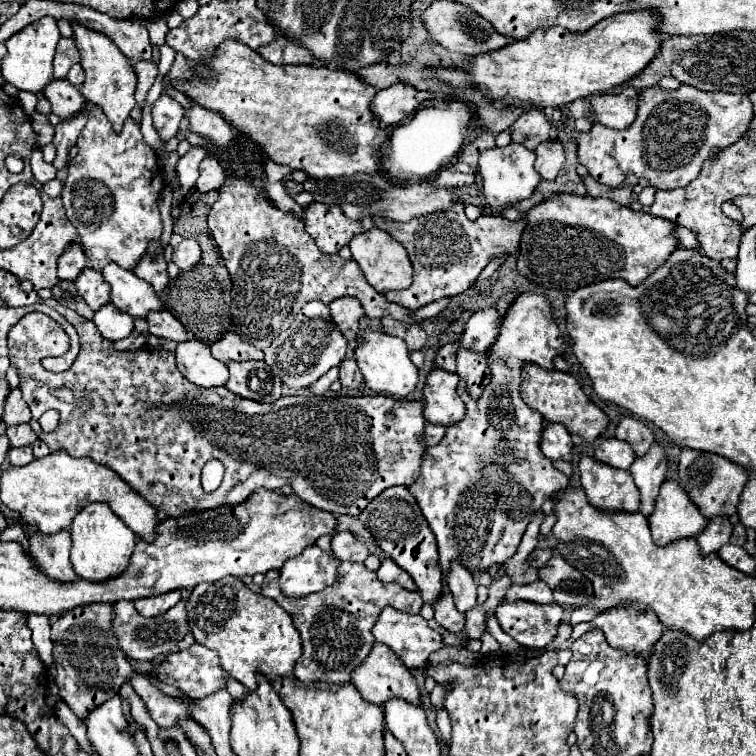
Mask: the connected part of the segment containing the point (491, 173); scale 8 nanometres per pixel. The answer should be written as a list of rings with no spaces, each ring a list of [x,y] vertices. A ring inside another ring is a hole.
[[[510,143],[508,147],[502,147],[502,149],[494,147],[490,151],[480,153],[478,173],[482,175],[484,199],[494,215],[502,215],[502,211],[508,209],[510,205],[518,203],[522,199],[528,199],[540,183],[540,175],[534,169],[534,151],[530,151],[518,143]]]

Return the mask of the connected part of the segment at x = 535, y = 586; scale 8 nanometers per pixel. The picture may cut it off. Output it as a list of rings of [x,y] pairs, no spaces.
[[[534,581],[530,585],[512,585],[504,595],[504,601],[532,601],[532,603],[554,603],[552,591],[544,581]]]

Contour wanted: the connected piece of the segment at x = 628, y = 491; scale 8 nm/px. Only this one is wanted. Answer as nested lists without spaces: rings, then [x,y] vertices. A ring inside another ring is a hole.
[[[582,455],[578,471],[580,471],[582,489],[592,507],[608,513],[638,511],[640,493],[632,481],[630,471],[620,471],[620,469],[602,465],[588,455]]]

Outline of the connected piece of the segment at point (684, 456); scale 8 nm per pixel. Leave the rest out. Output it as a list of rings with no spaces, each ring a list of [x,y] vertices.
[[[682,449],[680,461],[678,461],[678,475],[680,475],[678,485],[690,495],[692,503],[700,509],[700,513],[706,519],[734,515],[736,505],[740,501],[740,493],[748,481],[748,471],[744,471],[744,467],[720,455],[694,451],[694,449]]]

